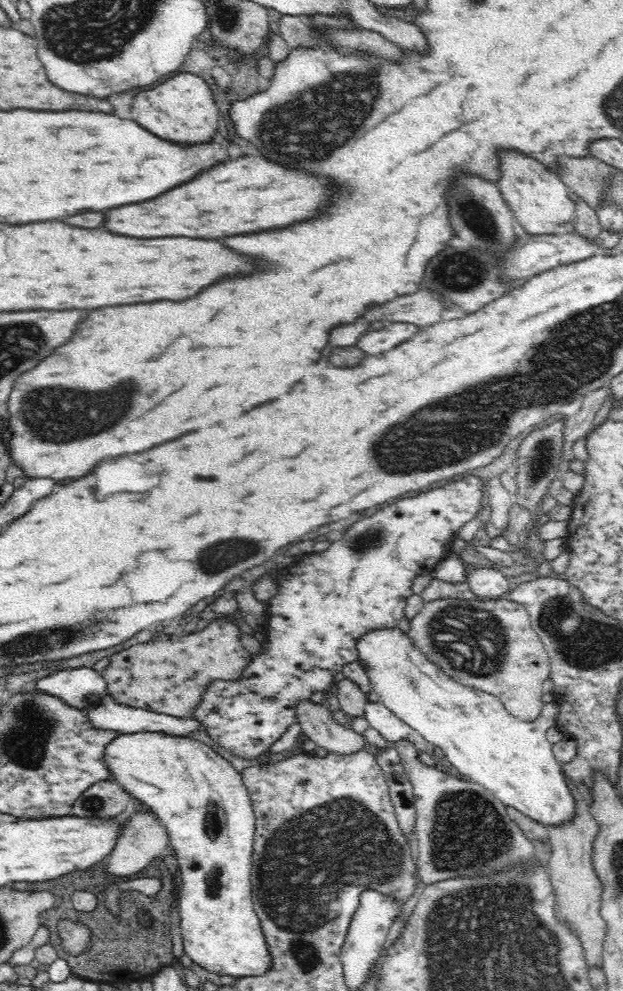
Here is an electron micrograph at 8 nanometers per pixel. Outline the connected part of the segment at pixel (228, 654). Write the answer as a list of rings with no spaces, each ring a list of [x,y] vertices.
[[[222,618],[214,624],[210,624],[204,632],[192,638],[158,638],[154,644],[140,644],[128,650],[122,650],[112,658],[109,669],[102,674],[106,685],[108,685],[109,695],[114,702],[122,707],[146,711],[154,714],[166,714],[176,718],[196,718],[194,712],[199,710],[199,705],[205,702],[206,692],[214,680],[224,682],[238,682],[248,678],[246,670],[252,666],[254,656],[244,650],[245,638],[242,638],[242,628],[234,618]]]

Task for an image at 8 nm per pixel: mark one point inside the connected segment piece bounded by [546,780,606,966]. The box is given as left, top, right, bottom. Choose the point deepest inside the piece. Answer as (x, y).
(579, 890)

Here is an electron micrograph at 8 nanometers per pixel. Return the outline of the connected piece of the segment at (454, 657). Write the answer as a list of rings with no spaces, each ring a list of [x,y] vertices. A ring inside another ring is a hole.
[[[504,597],[487,602],[434,600],[427,602],[423,611],[406,621],[404,627],[422,654],[460,684],[495,696],[510,714],[524,721],[536,722],[544,717],[547,706],[544,696],[548,694],[544,688],[552,678],[552,666],[540,635],[530,623],[530,613],[522,605]],[[460,664],[465,664],[462,672],[458,670],[462,668]]]

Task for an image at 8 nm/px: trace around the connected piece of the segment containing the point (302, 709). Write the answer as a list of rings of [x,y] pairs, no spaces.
[[[314,699],[299,701],[295,711],[305,736],[330,753],[350,755],[366,746],[366,739],[356,729],[346,728],[328,708]]]

